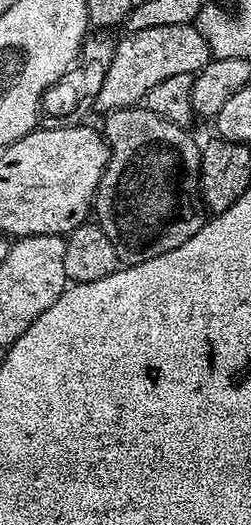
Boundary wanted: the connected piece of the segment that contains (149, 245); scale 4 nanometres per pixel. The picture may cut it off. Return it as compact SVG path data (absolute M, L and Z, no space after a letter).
M144 105L125 107L119 111L111 111L105 116L105 119L106 124L101 124L100 130L106 137L106 144L110 146L110 159L106 163L104 173L98 182L98 188L94 194L92 211L96 216L98 226L104 229L104 233L108 233L108 241L112 241L112 245L116 249L119 264L133 265L136 263L143 263L152 257L160 257L160 253L168 253L172 249L180 249L180 245L184 245L184 241L188 241L188 237L196 237L196 233L207 220L207 216L204 214L204 204L201 193L202 147L199 141L197 143L197 141L189 135L191 132L187 130L187 128L176 125L172 121L168 121L163 115L152 113Z

